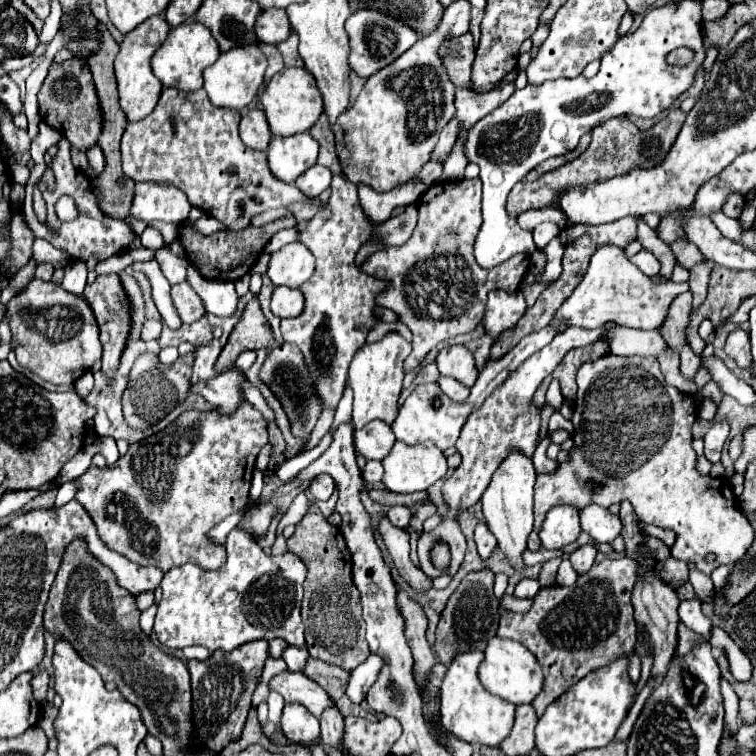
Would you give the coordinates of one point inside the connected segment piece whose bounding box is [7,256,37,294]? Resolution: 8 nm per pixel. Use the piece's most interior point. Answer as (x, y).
(20, 281)

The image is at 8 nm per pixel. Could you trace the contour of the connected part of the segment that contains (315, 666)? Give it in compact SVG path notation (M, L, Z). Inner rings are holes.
M309 658L307 666L305 666L305 674L311 680L315 680L317 684L321 684L323 690L333 700L339 700L345 694L345 688L347 688L347 682L349 682L347 670L337 668L333 664L327 664L327 662L321 662L321 660L315 660L315 658ZM337 690L341 690L341 694L337 694Z

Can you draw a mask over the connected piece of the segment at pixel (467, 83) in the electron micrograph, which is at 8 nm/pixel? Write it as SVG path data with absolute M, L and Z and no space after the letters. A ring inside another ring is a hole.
M471 32L465 33L459 38L445 40L445 44L441 44L439 52L441 52L441 60L445 62L445 68L449 72L451 82L457 88L473 90L473 86L471 86L471 66L473 66L475 44L473 44Z

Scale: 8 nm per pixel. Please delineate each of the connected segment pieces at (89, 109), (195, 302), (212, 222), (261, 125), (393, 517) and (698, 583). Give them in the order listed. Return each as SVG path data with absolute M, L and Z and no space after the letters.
M65 60L61 64L53 62L49 68L49 74L41 86L39 92L39 114L45 124L51 128L63 132L67 138L71 138L73 144L73 166L77 170L87 170L87 150L97 144L103 128L103 116L101 106L97 102L97 90L93 84L93 76L89 68L81 68L81 60Z
M187 282L173 286L171 298L173 298L173 306L177 314L181 316L183 324L193 324L207 314L205 304L201 304L201 298L193 292L193 288L189 288Z
M204 214L199 220L192 222L192 227L195 231L203 233L205 236L209 236L219 230L227 230L226 226L223 226L218 220L210 216L207 217Z
M259 108L249 110L241 118L239 134L241 134L241 140L245 142L245 146L249 146L253 150L267 150L269 140L271 140L271 128L267 124L263 110L259 110Z
M393 506L393 508L389 508L389 512L387 512L391 524L395 524L395 526L399 526L399 528L407 528L407 526L409 526L411 514L413 514L413 512L411 512L411 508L407 508L407 506Z
M693 570L693 574L691 574L691 584L693 584L693 588L695 588L695 594L703 600L703 602L709 602L711 598L713 598L713 582L711 582L711 578L709 576L705 576L703 572L699 572L699 570Z

